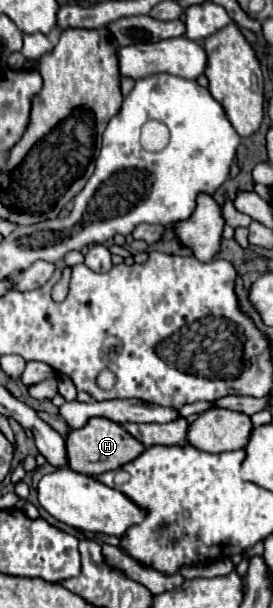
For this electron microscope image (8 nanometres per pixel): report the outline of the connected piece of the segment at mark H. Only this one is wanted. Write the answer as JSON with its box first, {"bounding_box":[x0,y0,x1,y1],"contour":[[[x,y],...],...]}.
{"bounding_box":[67,417,145,475],"contour":[[[93,417],[93,419],[89,419],[89,423],[85,427],[73,429],[67,435],[69,467],[83,475],[99,475],[105,471],[119,469],[121,465],[133,461],[143,451],[145,451],[145,447],[141,441],[137,441],[133,435],[129,435],[119,423],[113,423],[103,417]]]}

